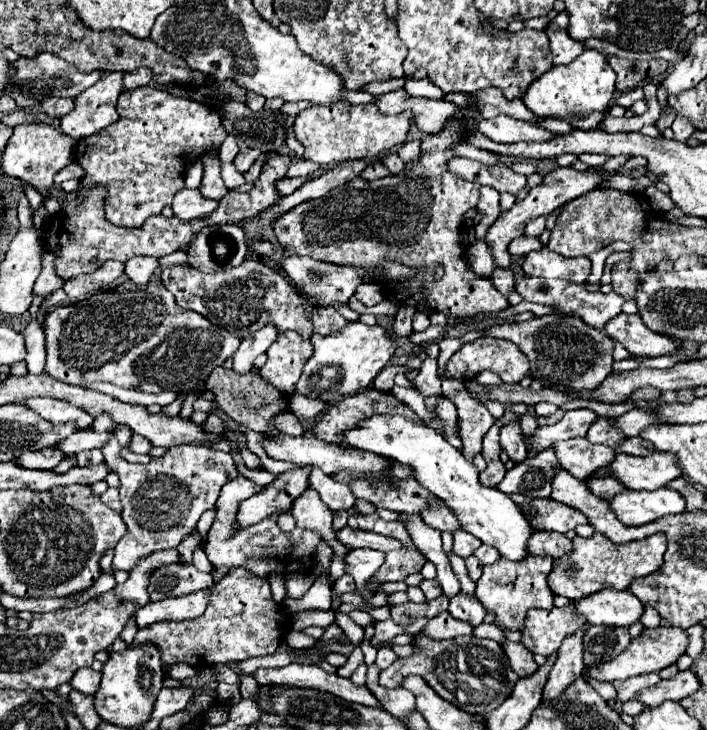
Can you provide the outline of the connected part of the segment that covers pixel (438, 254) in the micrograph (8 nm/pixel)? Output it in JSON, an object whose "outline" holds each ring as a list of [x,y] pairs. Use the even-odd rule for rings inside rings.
{"outline":[[[460,110],[450,124],[444,124],[444,132],[438,132],[436,136],[426,136],[420,146],[420,156],[406,162],[404,172],[400,174],[388,174],[386,178],[368,182],[364,178],[354,178],[348,184],[334,188],[328,196],[310,200],[306,204],[298,204],[284,216],[280,216],[274,222],[274,234],[276,240],[284,252],[284,256],[296,254],[296,256],[310,256],[314,260],[332,262],[332,264],[354,264],[362,268],[372,268],[382,260],[394,260],[400,264],[416,266],[426,272],[420,274],[418,280],[412,284],[400,284],[392,290],[386,290],[390,300],[396,300],[398,304],[408,304],[418,310],[438,310],[456,318],[464,316],[476,316],[482,312],[500,312],[508,308],[506,296],[502,296],[490,278],[478,278],[470,268],[466,260],[466,248],[458,242],[458,236],[462,232],[462,216],[472,210],[478,202],[478,190],[480,184],[472,184],[452,172],[448,172],[448,160],[456,158],[456,154],[450,150],[452,146],[460,144],[466,136],[466,122],[478,120],[478,114],[472,110]],[[436,266],[444,266],[442,280],[434,280]]]}

